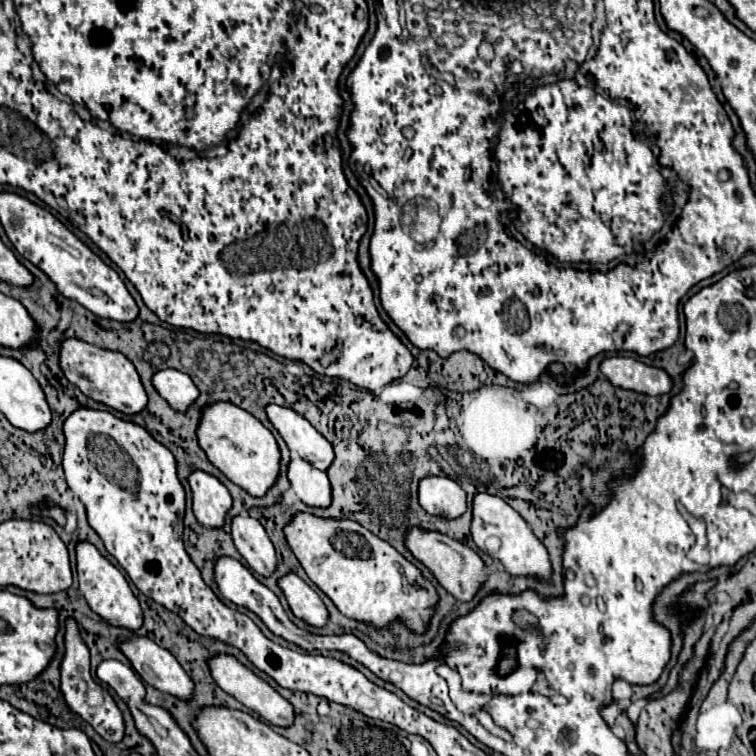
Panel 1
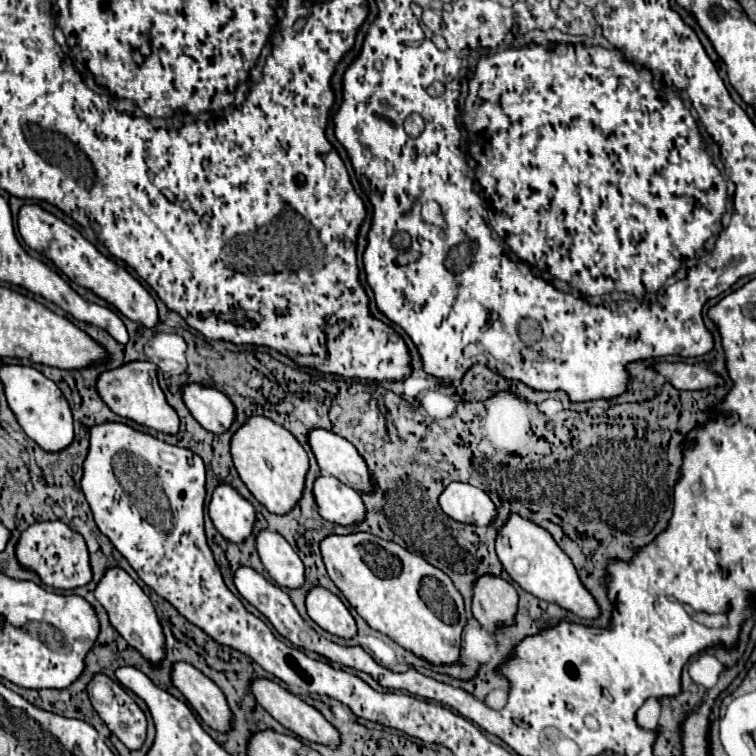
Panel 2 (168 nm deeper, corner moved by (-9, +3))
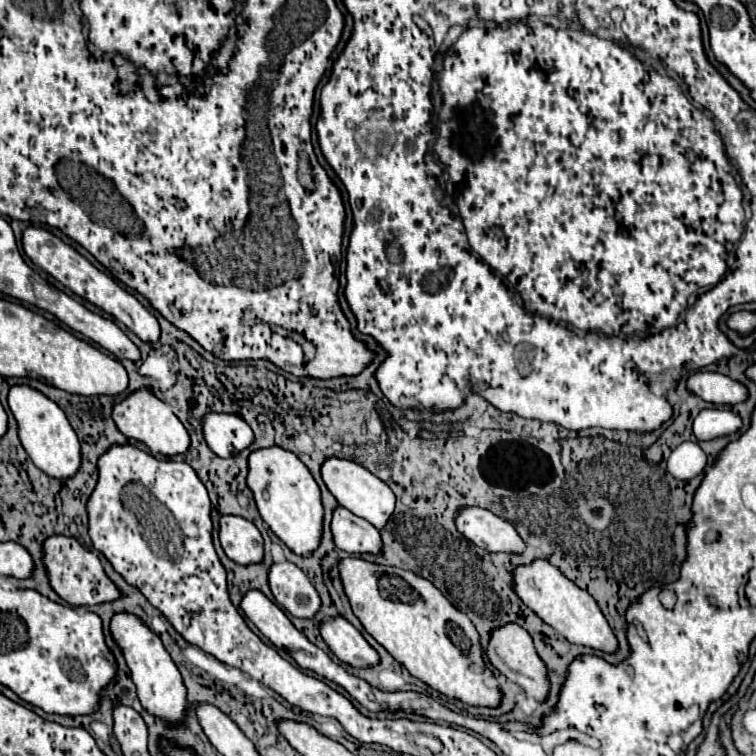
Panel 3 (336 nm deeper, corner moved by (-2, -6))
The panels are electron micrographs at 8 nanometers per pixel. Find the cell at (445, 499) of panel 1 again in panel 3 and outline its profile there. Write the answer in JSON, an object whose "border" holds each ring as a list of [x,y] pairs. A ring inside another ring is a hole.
{"border":[[[459,508],[455,526],[467,540],[489,552],[521,552],[525,548],[515,528],[507,520],[491,514],[485,508]]]}

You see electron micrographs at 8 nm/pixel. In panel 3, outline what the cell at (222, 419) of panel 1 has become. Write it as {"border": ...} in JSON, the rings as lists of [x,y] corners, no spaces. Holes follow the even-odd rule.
{"border":[[[281,446],[253,450],[247,458],[247,486],[253,492],[261,518],[279,540],[283,540],[295,554],[311,554],[317,548],[323,522],[321,492],[297,454]]]}

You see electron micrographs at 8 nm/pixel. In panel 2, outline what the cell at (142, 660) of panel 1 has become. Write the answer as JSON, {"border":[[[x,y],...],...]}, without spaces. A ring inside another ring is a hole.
{"border":[[[176,663],[172,681],[208,727],[218,733],[228,733],[232,729],[234,715],[224,693],[212,679],[188,663]]]}

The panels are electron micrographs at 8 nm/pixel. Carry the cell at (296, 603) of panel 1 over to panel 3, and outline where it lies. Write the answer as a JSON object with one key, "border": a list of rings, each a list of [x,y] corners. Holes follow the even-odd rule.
{"border":[[[333,616],[331,620],[319,622],[319,632],[329,650],[353,668],[367,668],[379,660],[377,652],[367,644],[359,630],[343,616]]]}

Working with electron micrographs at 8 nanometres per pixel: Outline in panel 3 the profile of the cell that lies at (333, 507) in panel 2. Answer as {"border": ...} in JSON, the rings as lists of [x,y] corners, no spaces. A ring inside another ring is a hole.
{"border":[[[337,506],[333,510],[331,532],[333,532],[335,546],[349,554],[381,552],[379,530],[371,522],[355,516],[351,510],[343,506]]]}

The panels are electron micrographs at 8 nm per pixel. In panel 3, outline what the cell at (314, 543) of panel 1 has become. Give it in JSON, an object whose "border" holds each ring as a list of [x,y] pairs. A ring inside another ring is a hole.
{"border":[[[359,556],[339,560],[339,580],[363,628],[403,664],[411,676],[471,706],[499,704],[499,690],[483,684],[483,680],[491,676],[491,670],[483,664],[483,650],[475,626],[429,580],[403,568],[367,562]]]}

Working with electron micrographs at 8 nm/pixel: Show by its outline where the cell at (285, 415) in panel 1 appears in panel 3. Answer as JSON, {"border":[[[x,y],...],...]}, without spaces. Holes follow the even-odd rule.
{"border":[[[331,456],[321,466],[321,478],[323,478],[325,486],[329,488],[329,492],[337,498],[337,502],[341,506],[345,506],[353,514],[365,518],[373,526],[381,528],[391,518],[393,508],[395,508],[395,494],[391,492],[391,488],[385,482],[381,482],[375,474],[371,474],[361,464],[357,464],[353,460],[345,460],[345,458]]]}

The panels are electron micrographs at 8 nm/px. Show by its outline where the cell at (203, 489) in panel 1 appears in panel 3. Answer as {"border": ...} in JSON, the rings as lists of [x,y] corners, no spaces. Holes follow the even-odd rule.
{"border":[[[225,514],[219,518],[219,542],[225,554],[237,564],[263,560],[263,538],[255,524],[243,516]]]}

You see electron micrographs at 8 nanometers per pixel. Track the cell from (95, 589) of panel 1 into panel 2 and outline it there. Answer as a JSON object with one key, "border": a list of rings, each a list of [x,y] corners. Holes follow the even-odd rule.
{"border":[[[116,567],[104,575],[104,579],[98,583],[94,595],[104,605],[104,609],[108,611],[112,627],[128,641],[128,645],[134,647],[136,651],[140,651],[142,657],[150,665],[156,667],[158,663],[162,663],[162,659],[166,657],[164,631],[162,631],[162,625],[160,625],[160,619],[154,611],[152,601],[148,599],[148,595],[144,595],[144,591],[138,587],[138,583],[124,569]]]}

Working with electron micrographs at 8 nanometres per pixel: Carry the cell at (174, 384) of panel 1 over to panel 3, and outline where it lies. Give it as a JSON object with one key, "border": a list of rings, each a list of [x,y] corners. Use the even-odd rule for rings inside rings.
{"border":[[[209,412],[201,418],[207,446],[221,458],[229,458],[253,442],[253,430],[235,414]]]}

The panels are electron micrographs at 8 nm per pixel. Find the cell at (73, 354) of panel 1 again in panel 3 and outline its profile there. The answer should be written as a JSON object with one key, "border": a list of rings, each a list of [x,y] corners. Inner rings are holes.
{"border":[[[143,386],[139,390],[131,392],[129,396],[125,396],[121,402],[117,402],[113,406],[111,416],[113,416],[113,422],[117,424],[119,432],[123,432],[127,438],[143,442],[151,452],[159,452],[163,456],[175,456],[189,448],[187,430],[183,428],[179,418],[171,412],[171,408],[151,392],[149,386]]]}

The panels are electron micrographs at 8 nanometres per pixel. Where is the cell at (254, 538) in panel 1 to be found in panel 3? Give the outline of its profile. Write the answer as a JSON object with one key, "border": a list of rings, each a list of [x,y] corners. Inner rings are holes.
{"border":[[[273,562],[269,568],[269,588],[289,614],[311,618],[317,614],[321,600],[309,578],[291,562]]]}

